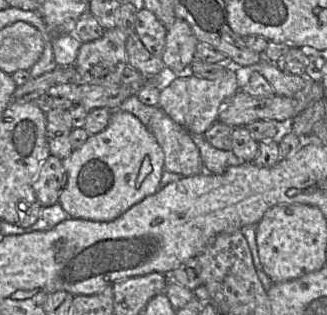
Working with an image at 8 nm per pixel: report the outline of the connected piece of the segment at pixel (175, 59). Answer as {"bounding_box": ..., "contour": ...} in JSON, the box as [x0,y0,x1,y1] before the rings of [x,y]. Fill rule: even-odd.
{"bounding_box":[161,18,198,74],"contour":[[[176,18],[166,34],[165,48],[161,57],[165,67],[176,74],[181,73],[195,60],[197,43],[198,40],[189,24],[183,19]]]}

